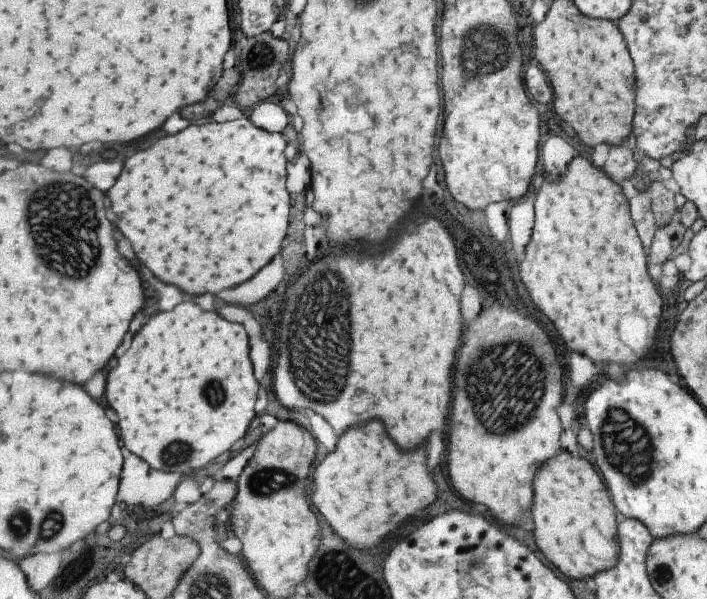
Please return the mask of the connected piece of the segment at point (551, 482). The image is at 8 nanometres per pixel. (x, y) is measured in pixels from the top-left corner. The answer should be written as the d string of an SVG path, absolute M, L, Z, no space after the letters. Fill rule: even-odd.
M569 451L562 452L555 460L539 469L535 478L535 498L532 505L533 531L536 546L544 556L568 578L585 580L594 578L603 570L611 570L619 564L621 540L618 523L620 515L613 504L610 492L601 480L599 472L585 458L575 458Z

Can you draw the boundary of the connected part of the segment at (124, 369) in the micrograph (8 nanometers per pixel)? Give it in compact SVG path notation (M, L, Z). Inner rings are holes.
M185 302L173 312L153 316L139 332L117 370L109 374L107 400L119 414L123 442L133 454L141 456L151 468L187 474L205 468L247 434L255 416L259 388L245 326L233 324L215 312L203 312L193 302Z

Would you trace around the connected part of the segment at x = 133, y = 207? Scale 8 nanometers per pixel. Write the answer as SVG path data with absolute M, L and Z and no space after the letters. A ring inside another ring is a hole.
M241 118L237 122L225 122L225 124L205 124L205 126L189 126L187 130L179 132L177 136L165 136L159 142L155 142L151 148L137 152L131 156L125 164L125 170L117 184L109 190L109 198L113 202L113 212L117 214L117 226L123 232L127 240L133 242L135 254L139 262L147 264L147 268L165 284L173 284L183 292L189 294L219 294L221 290L235 288L243 284L245 280L253 278L263 266L267 266L283 248L283 240L289 232L289 218L291 218L291 194L287 190L287 166L289 160L285 156L287 140L279 132L270 132L255 126L250 118Z

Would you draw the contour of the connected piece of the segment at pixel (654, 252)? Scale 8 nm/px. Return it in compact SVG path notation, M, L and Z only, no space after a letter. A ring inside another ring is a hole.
M674 194L675 214L673 214L673 218L671 218L669 224L658 228L654 234L651 246L649 246L648 253L651 256L649 261L654 264L663 265L663 262L670 259L671 254L682 243L683 234L686 233L686 227L682 224L679 212L685 206L686 202L687 200L682 194Z

